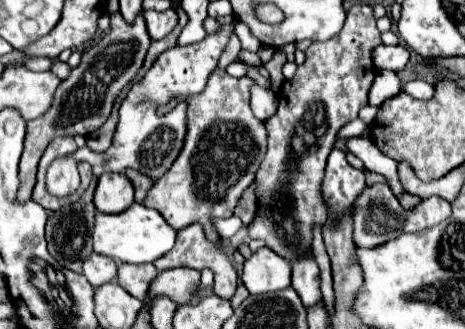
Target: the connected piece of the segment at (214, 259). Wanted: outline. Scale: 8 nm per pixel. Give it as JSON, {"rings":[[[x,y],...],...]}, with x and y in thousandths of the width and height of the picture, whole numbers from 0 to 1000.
{"rings":[[[404,684],[396,696],[383,702],[383,726],[378,726],[378,745],[370,751],[370,763],[361,763],[353,781],[344,781],[344,793],[331,793],[335,818],[340,824],[357,824],[357,818],[370,818],[370,812],[413,812],[413,818],[452,818],[465,842],[465,897],[473,897],[477,909],[495,909],[508,884],[508,854],[512,854],[512,830],[499,805],[499,793],[490,787],[486,763],[482,763],[482,745],[477,733],[460,739],[443,720],[434,684]]]}

